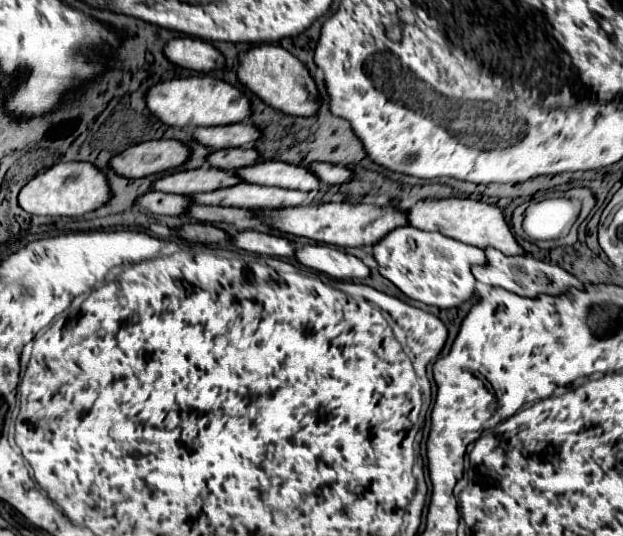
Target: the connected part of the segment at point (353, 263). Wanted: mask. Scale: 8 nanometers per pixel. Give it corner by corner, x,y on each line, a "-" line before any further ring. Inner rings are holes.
309,244
297,248
295,260
305,268
313,268
337,280
361,280
369,276
369,268
359,258
327,244

